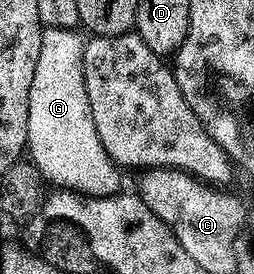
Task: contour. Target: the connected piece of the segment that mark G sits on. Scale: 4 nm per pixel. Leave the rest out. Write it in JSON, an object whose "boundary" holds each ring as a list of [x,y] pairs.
{"boundary":[[[48,26],[41,32],[39,58],[35,63],[34,78],[31,81],[31,94],[28,99],[28,152],[32,164],[34,164],[41,173],[44,180],[47,180],[52,186],[58,188],[70,189],[73,192],[81,193],[88,197],[112,197],[116,196],[122,190],[120,168],[114,163],[106,148],[99,140],[98,131],[95,129],[95,121],[91,114],[91,105],[87,98],[86,79],[83,75],[82,51],[84,49],[84,38],[79,37],[76,30],[63,29],[57,26]]]}

